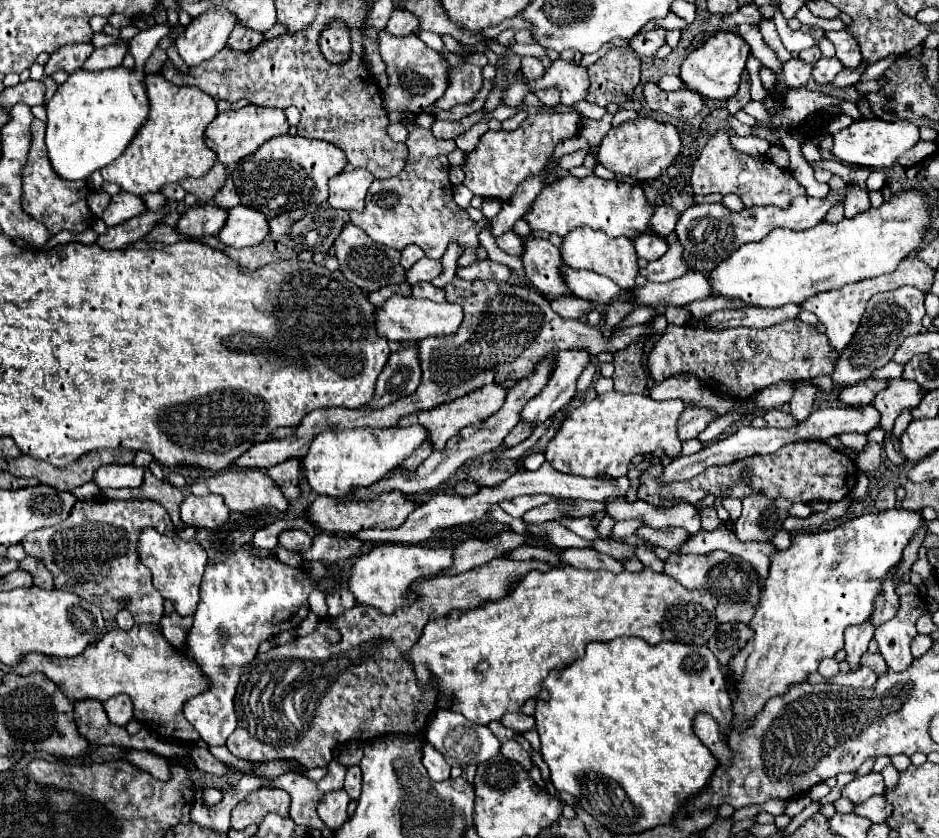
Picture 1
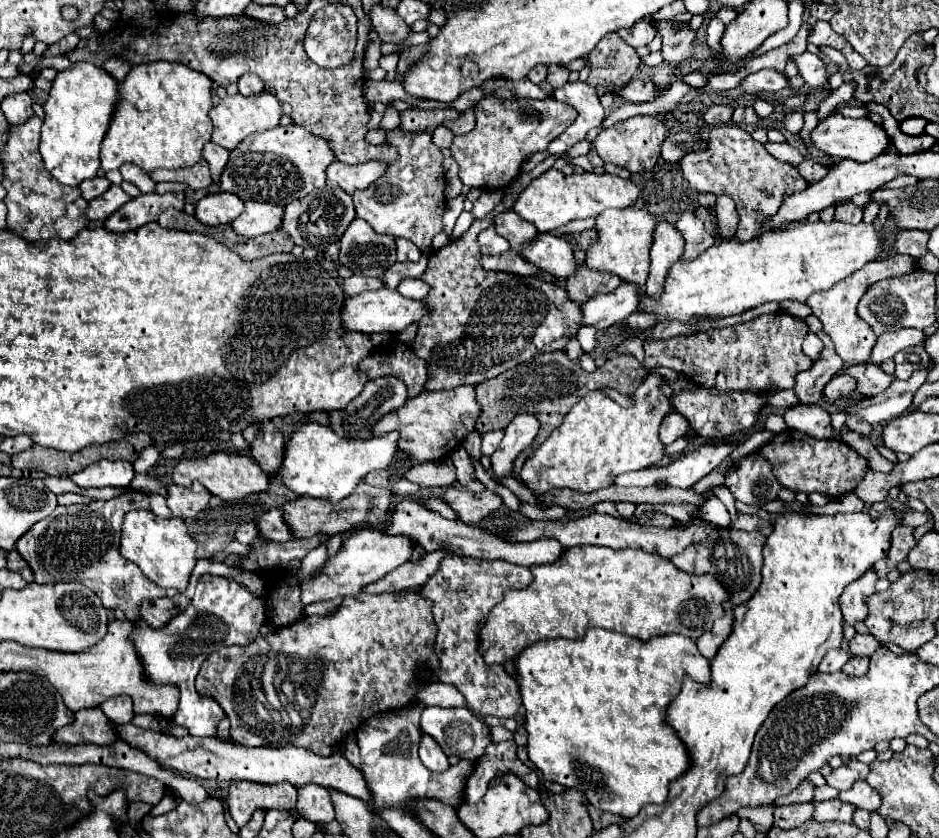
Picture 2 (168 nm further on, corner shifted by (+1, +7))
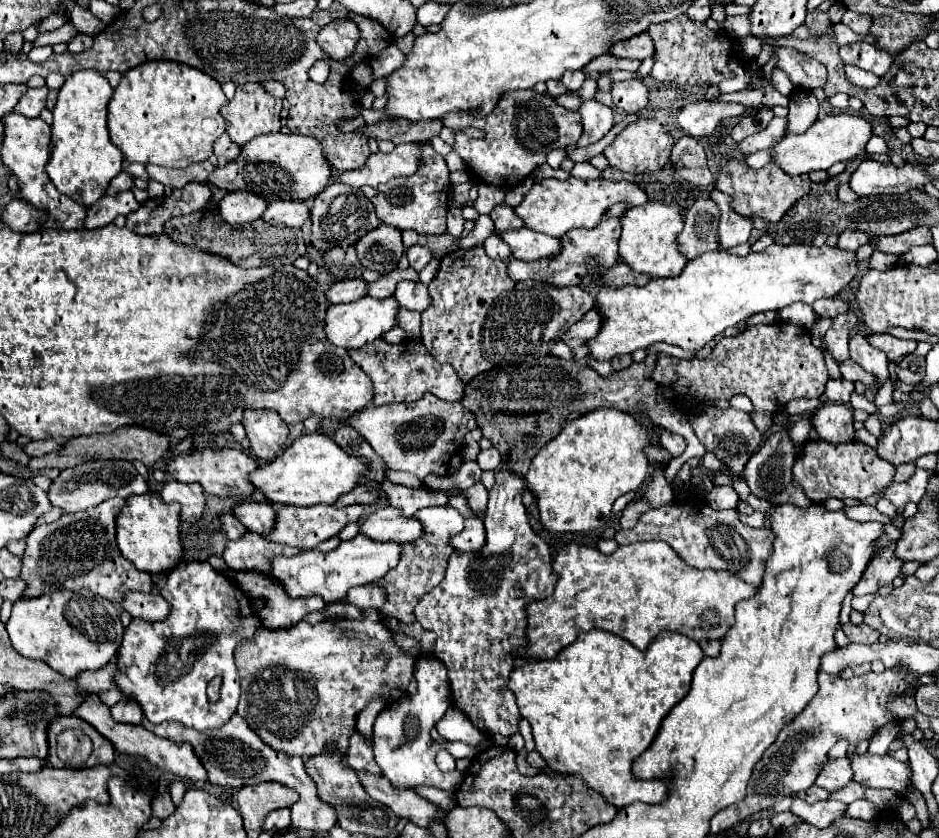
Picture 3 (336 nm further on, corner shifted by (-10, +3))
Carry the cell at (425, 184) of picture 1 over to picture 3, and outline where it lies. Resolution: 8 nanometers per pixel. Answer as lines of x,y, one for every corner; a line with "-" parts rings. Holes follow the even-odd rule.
431,143
421,145
421,165
415,175
391,179
385,185
379,185
377,189
363,189
365,197
375,205
375,213
381,223
397,227
399,231
413,229
419,235
439,235
447,231
447,209
449,209
449,169
445,159
435,153

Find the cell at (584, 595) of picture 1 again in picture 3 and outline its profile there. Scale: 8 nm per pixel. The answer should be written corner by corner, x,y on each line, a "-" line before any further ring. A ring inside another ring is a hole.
663,541
623,545
611,555
603,555
595,547
571,543
563,547
559,555
553,559
553,573
559,577
553,595
527,605
525,637
529,639
529,643
523,647
515,647
515,653
519,657
551,659
555,657
555,653
559,653
559,649
573,643
581,631
589,631
593,627
617,633
641,651
647,649
663,631
677,631
695,641
721,639
733,625
735,605
743,599
751,599
757,593
753,585
747,585
729,571
691,569

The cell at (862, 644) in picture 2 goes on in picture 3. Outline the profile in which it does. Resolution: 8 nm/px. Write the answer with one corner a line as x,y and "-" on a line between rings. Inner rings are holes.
843,625
843,631
847,633
847,637
853,641
853,643
865,643
865,645
871,645
871,643
877,643
879,641
879,633
867,625

